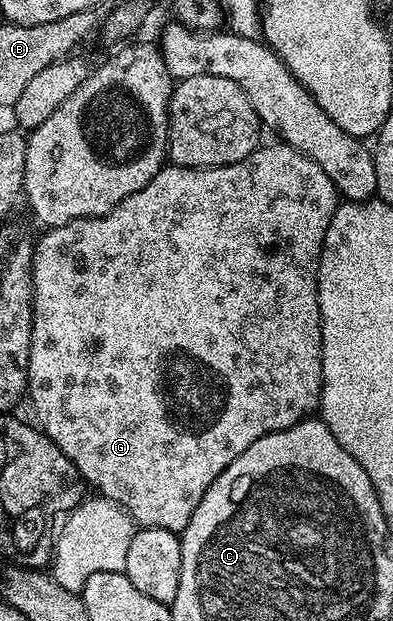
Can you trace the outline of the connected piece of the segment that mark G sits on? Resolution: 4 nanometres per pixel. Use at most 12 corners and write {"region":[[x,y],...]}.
{"region":[[162,167],[33,250],[28,403],[184,532],[321,403],[339,193]]}

